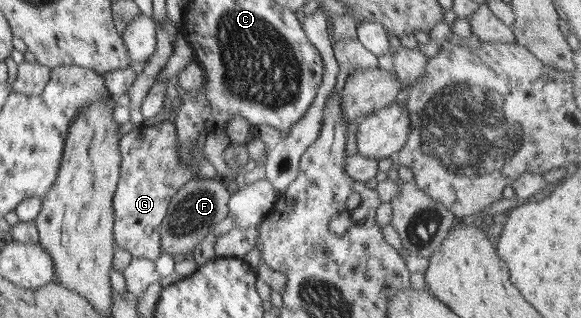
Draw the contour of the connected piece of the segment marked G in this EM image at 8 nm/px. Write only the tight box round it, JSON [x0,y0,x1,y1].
[112,120,195,260]

